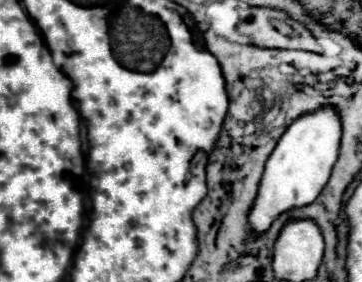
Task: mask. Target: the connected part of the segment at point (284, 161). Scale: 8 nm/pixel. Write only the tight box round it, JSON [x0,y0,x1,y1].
[243,107,341,251]

